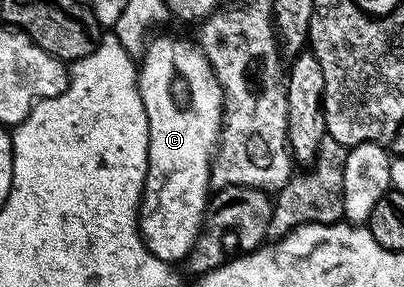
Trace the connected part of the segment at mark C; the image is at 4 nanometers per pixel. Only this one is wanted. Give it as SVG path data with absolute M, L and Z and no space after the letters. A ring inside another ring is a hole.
M160 34L152 39L145 57L140 59L137 72L137 87L143 100L143 108L147 112L149 129L149 167L145 177L145 191L141 197L139 225L141 238L155 257L170 264L181 264L191 252L195 240L201 234L201 225L205 222L205 211L211 197L209 177L213 155L217 152L217 143L221 136L225 97L217 73L211 68L207 56L196 41L189 39L188 42L187 39L176 38L173 34ZM177 74L185 81L185 90L189 93L185 106L181 106L180 100L173 95L173 81Z

